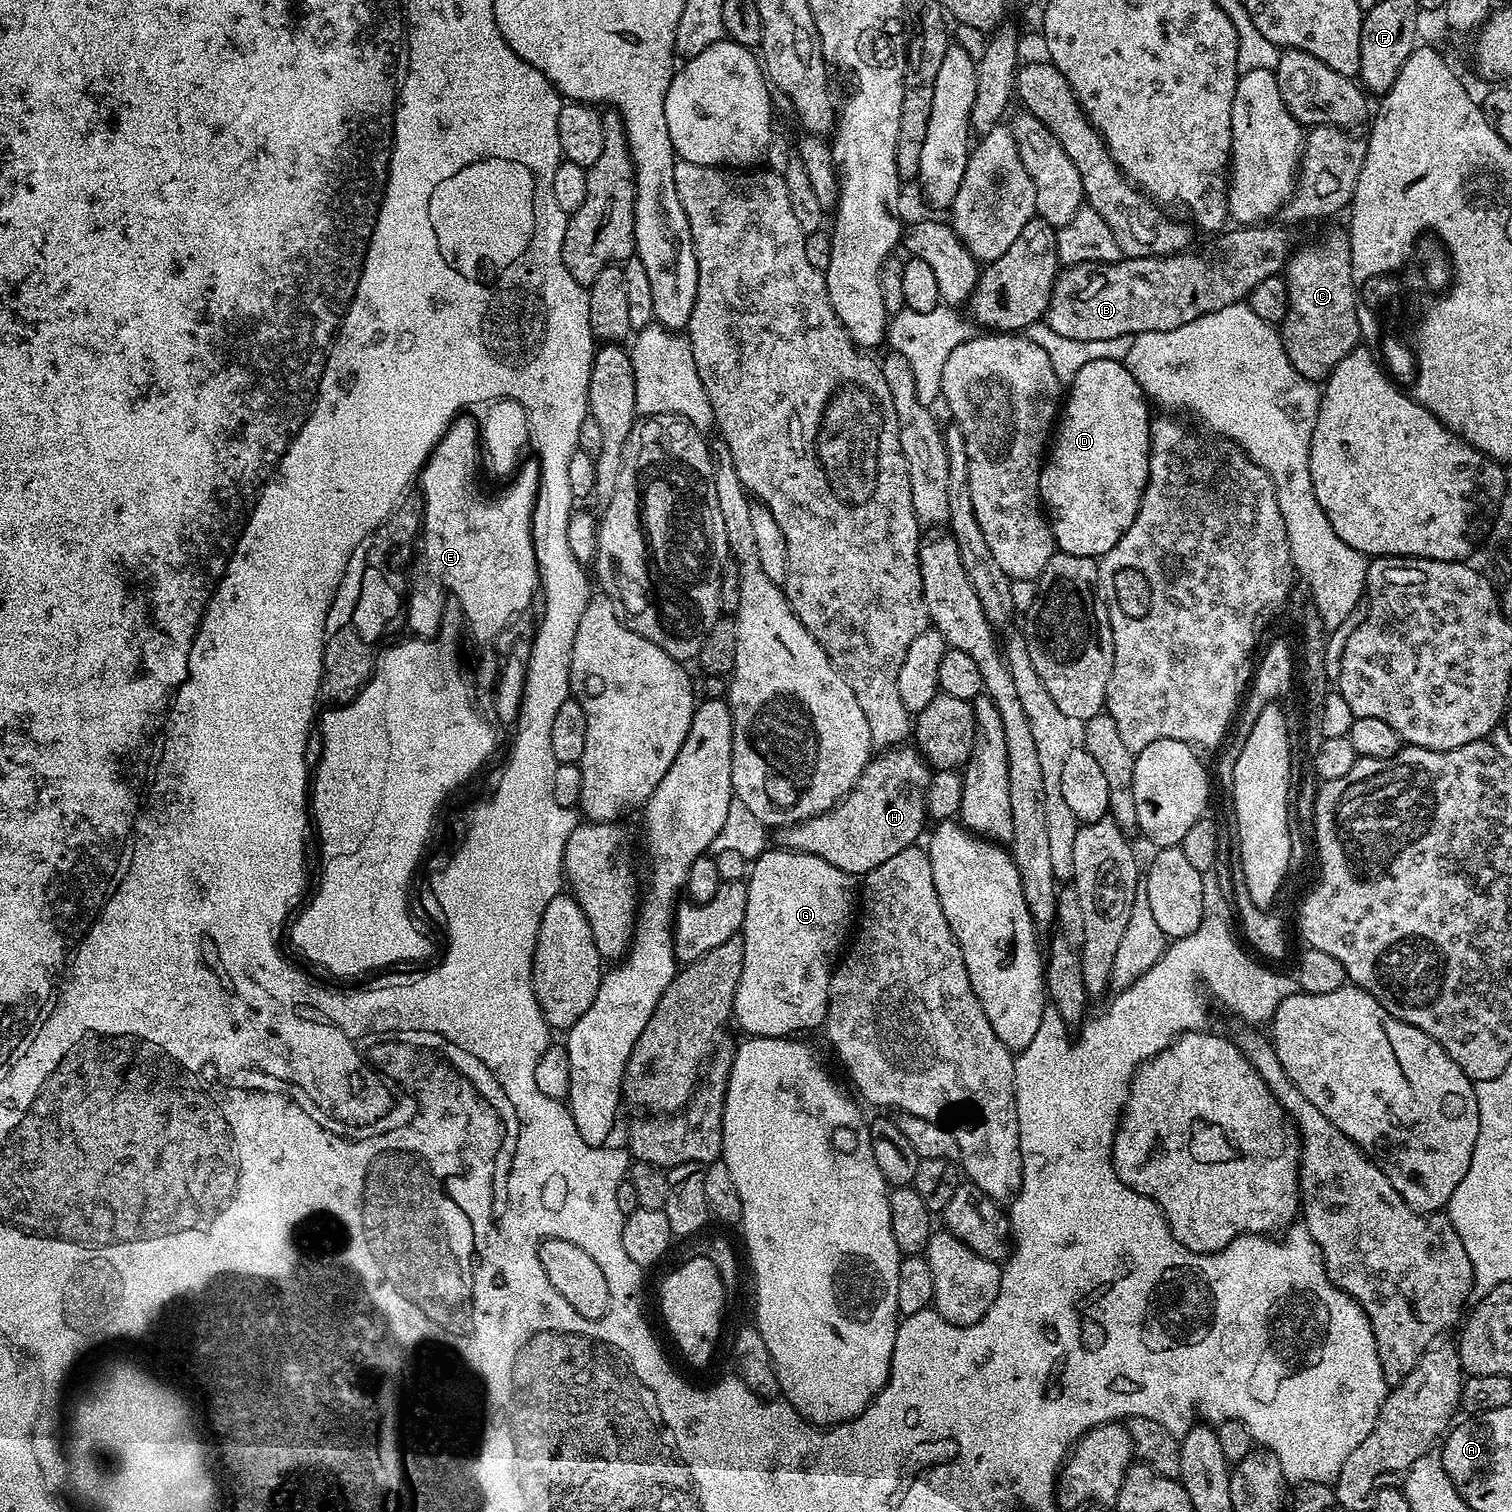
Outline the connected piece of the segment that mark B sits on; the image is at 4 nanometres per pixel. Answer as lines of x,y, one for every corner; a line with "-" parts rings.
1276,222
1263,226
1236,226
1233,232
1225,230
1219,233
1215,237
1216,252
1185,250
1174,256
1134,256
1118,259
1112,264
1073,264
1065,267
1057,275
1052,288
1046,323
1063,338
1094,342
1096,339
1118,338
1119,335
1137,336
1143,332
1178,330
1178,326
1186,326
1186,322
1194,322
1194,318
1214,314
1214,310
1222,310
1222,306
1247,301
1262,278
1283,273
1288,257
1294,251
1294,243
1288,237
1289,229
1272,223

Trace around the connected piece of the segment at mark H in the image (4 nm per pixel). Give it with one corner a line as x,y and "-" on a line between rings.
897,746
881,751
868,761
860,781
839,804
828,812
779,829
775,843
789,852
814,854
853,878
863,878
919,841
916,839
928,816
924,799
929,779
930,765
915,747

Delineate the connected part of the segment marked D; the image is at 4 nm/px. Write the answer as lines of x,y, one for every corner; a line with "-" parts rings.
1119,360
1089,362
1083,366
1082,370
1078,370
1074,374
1072,382
1067,385
1066,395
1063,397
1062,407
1059,409
1058,419
1054,425
1054,439
1051,441
1050,451
1040,469
1040,503
1046,509
1046,515
1051,523
1052,533
1059,551
1066,554
1099,558
1105,556
1120,541
1122,534
1126,534
1126,530
1130,530
1130,526
1140,509
1142,494
1148,485
1148,456
1152,452
1153,421
1153,417
1148,416
1148,408
1150,409
1150,404
1145,397
1142,386
1138,386
1134,374
1130,374
1128,367

